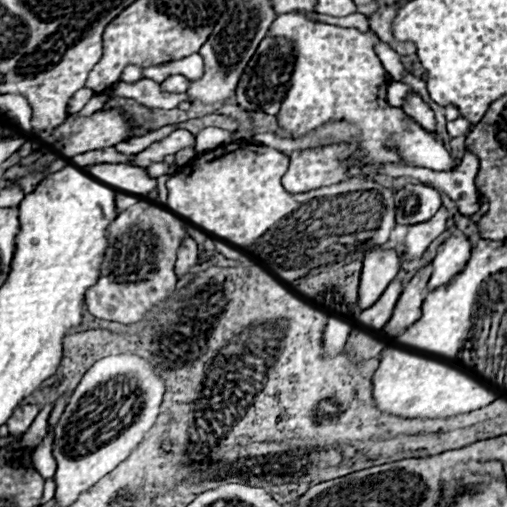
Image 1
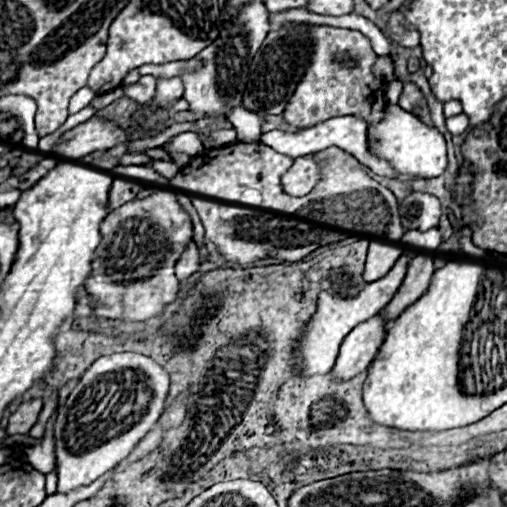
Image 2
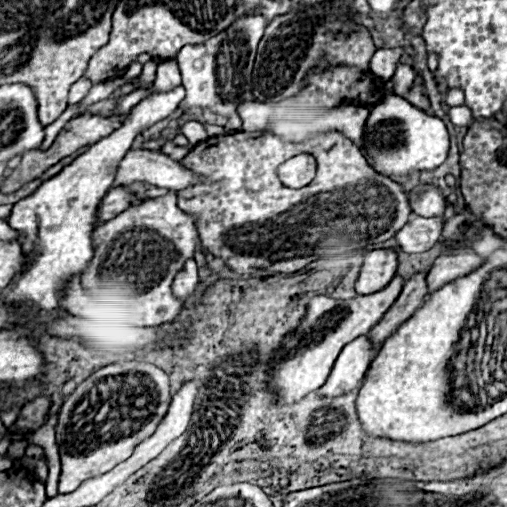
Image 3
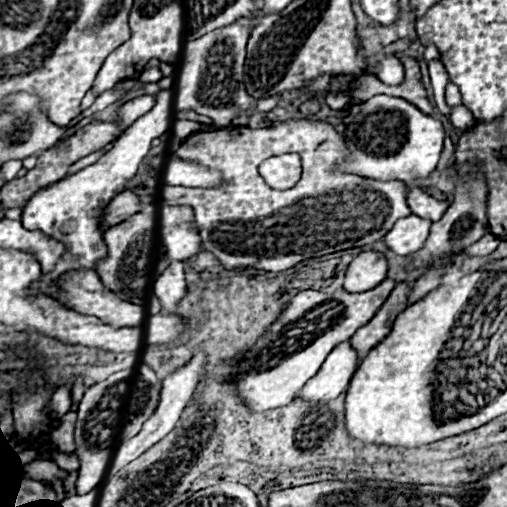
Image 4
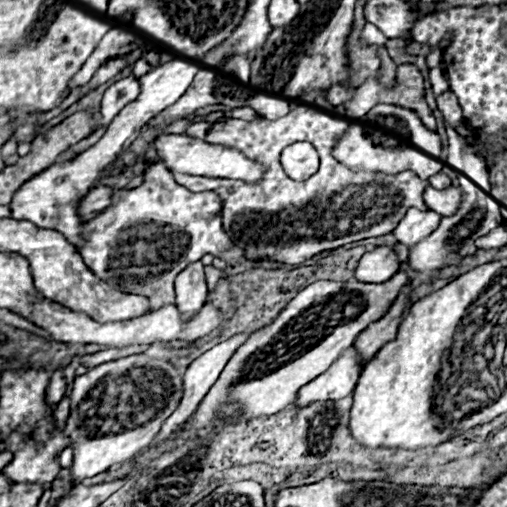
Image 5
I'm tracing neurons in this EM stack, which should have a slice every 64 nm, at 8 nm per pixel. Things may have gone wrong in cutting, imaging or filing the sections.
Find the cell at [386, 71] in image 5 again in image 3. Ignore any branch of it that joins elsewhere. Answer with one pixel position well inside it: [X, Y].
[402, 81]

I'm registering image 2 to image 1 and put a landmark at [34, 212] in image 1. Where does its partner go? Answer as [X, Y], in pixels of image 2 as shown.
[33, 209]

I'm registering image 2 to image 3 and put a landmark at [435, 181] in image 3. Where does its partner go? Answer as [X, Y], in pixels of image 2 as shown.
[432, 194]

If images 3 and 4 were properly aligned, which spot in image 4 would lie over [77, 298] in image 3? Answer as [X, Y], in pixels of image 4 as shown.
[94, 301]

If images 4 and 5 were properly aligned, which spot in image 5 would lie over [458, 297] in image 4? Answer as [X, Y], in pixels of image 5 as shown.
[472, 285]

